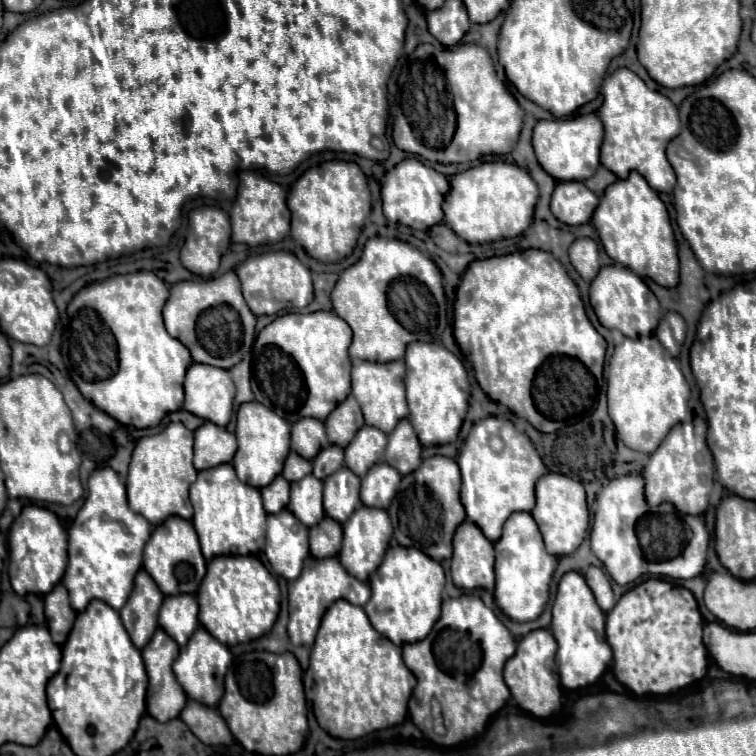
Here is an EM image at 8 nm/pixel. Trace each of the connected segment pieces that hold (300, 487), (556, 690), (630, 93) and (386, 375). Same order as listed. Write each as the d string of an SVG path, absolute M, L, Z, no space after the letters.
M308 474L302 480L292 482L290 484L290 504L288 504L288 508L308 528L318 524L318 520L322 520L322 516L324 516L324 510L322 510L322 480Z
M532 630L530 634L518 640L516 654L506 662L504 668L504 682L508 684L512 698L520 708L534 714L536 718L546 718L552 712L560 710L560 680L554 660L556 648L558 646L554 644L554 636L550 636L550 630Z
M618 68L604 78L602 96L604 102L598 110L598 118L602 120L606 132L600 152L602 166L618 178L636 170L656 192L672 192L676 176L666 158L666 146L680 132L678 108L664 94L650 90L644 80L628 68Z
M402 360L394 362L356 362L352 366L352 394L358 400L366 424L380 428L390 434L398 420L408 416L406 394L404 394L404 364Z

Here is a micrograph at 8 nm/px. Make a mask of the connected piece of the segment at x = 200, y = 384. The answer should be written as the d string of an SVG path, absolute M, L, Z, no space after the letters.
M192 362L184 380L184 408L208 422L226 426L232 416L234 382L229 370Z

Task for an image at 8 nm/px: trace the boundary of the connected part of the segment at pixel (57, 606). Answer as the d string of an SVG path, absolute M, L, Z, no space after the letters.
M56 584L52 588L52 592L46 594L44 608L46 608L46 622L48 622L48 630L52 634L52 640L58 646L62 646L66 642L68 632L76 618L76 612L70 606L68 590L62 584Z

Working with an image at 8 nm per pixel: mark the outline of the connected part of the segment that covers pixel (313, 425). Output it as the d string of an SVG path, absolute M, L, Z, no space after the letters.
M302 418L292 424L292 444L290 448L298 452L302 458L312 460L322 448L328 446L326 430L320 420Z

